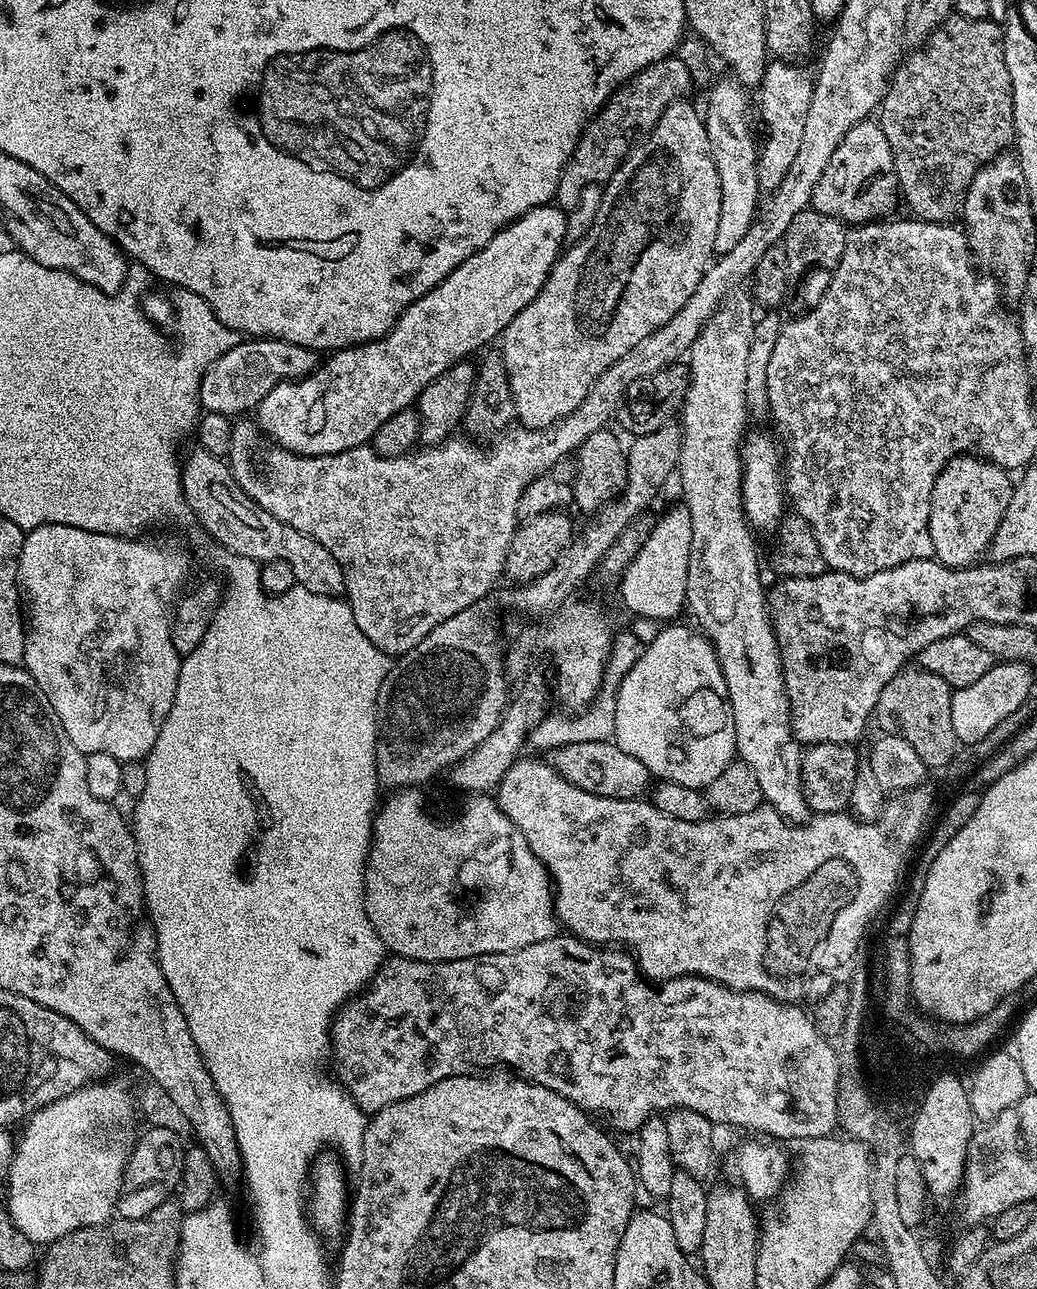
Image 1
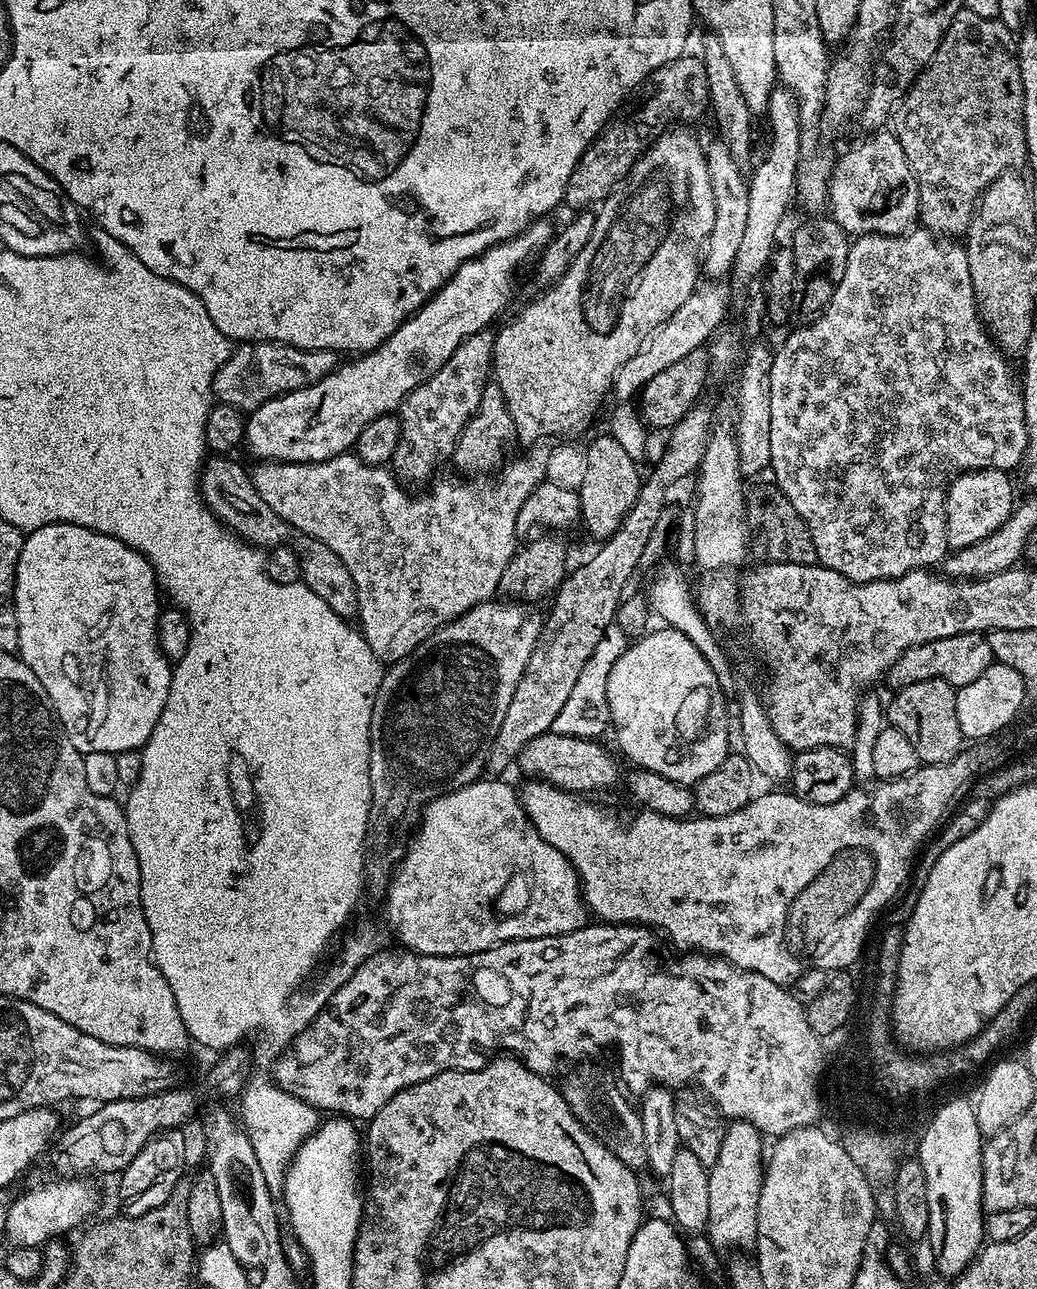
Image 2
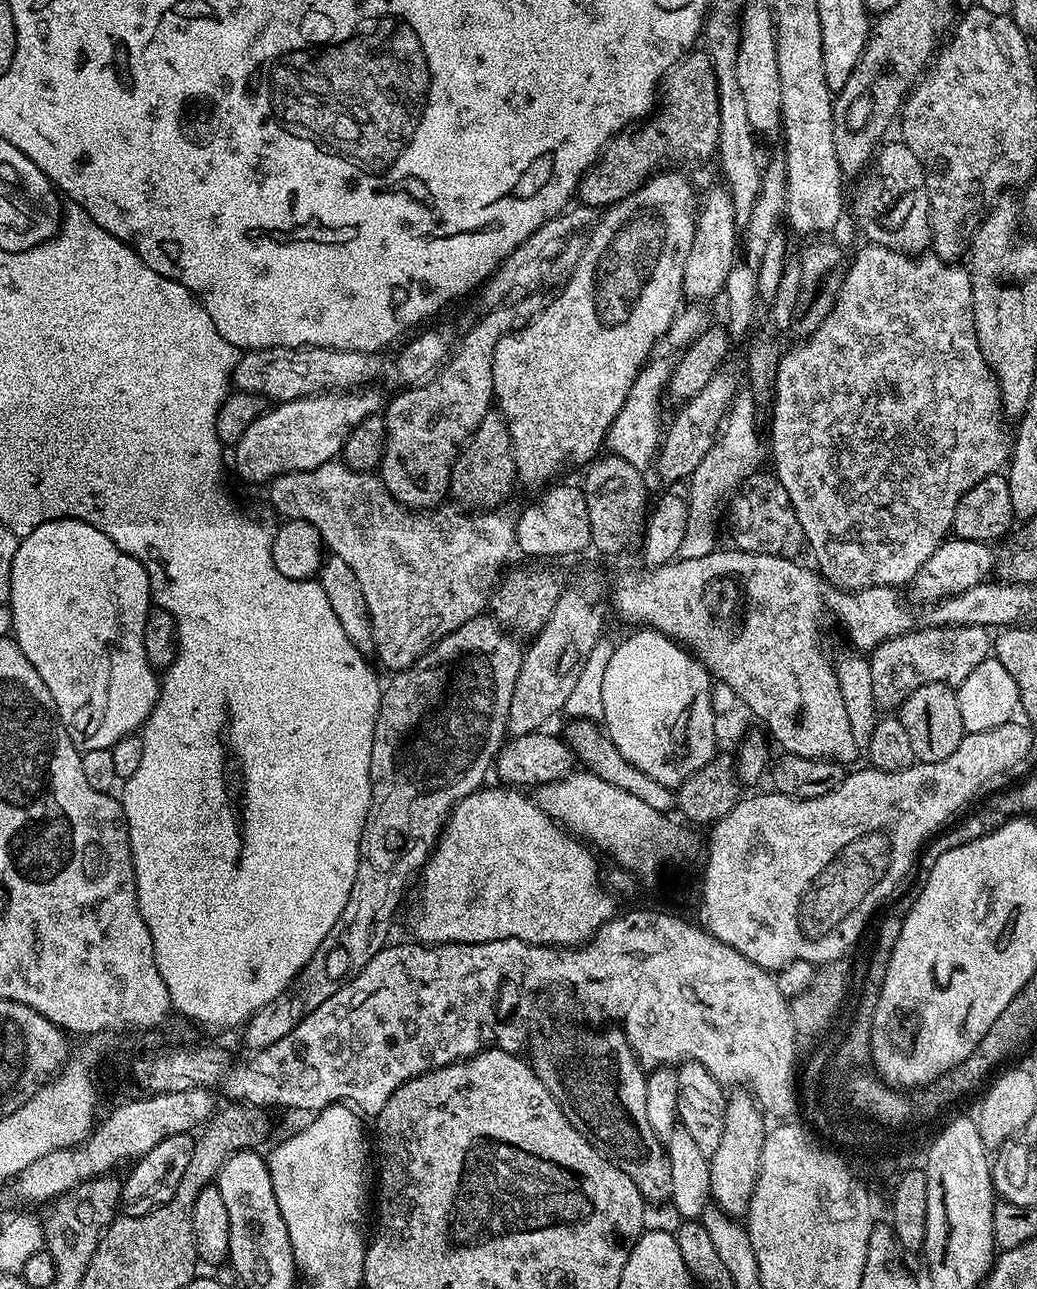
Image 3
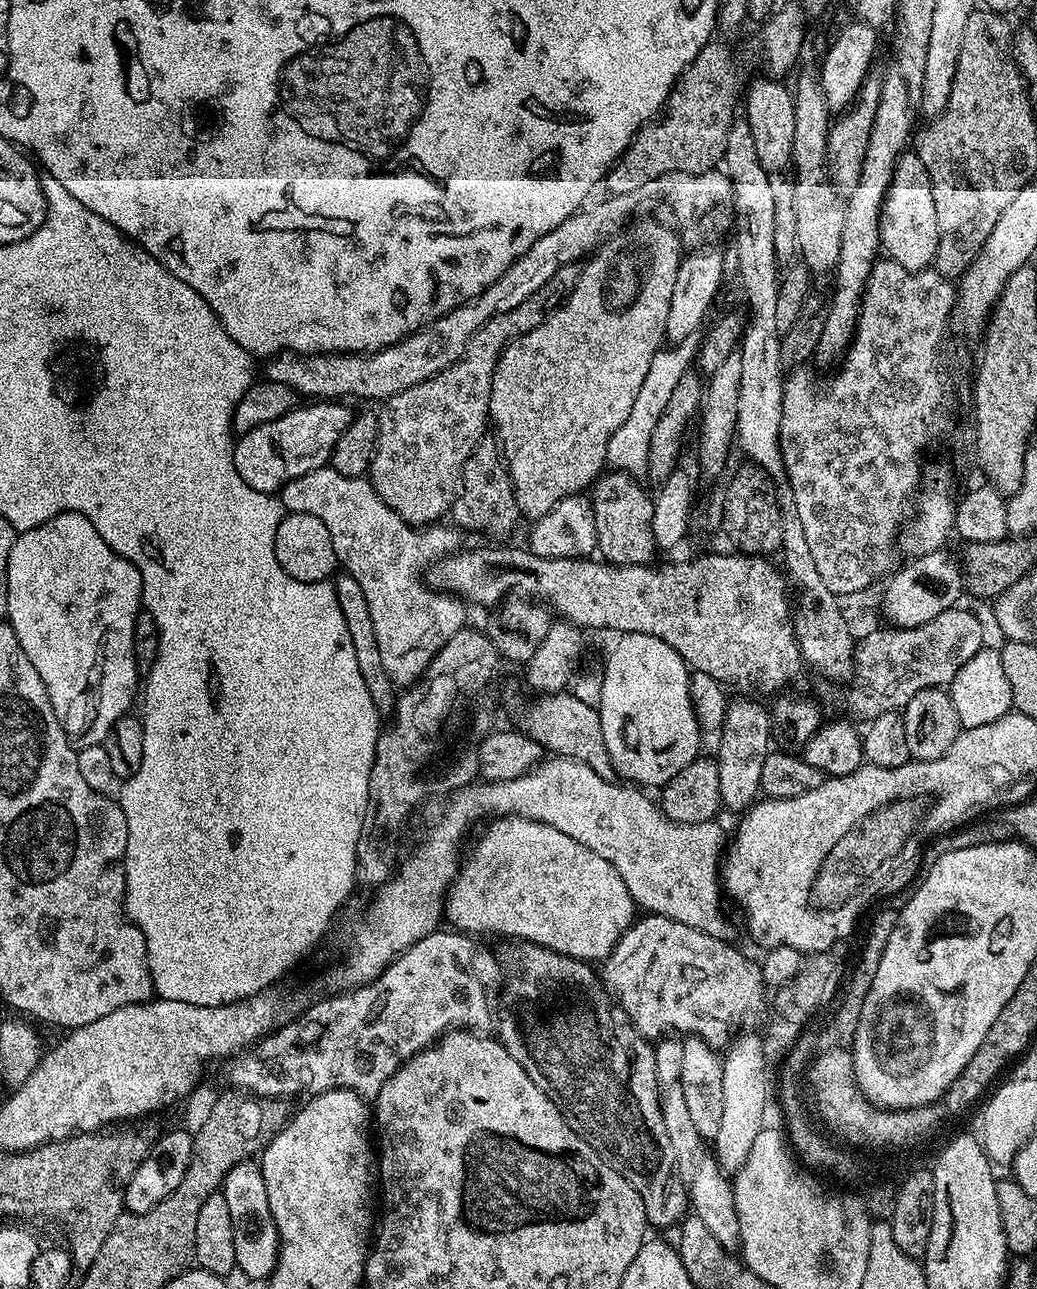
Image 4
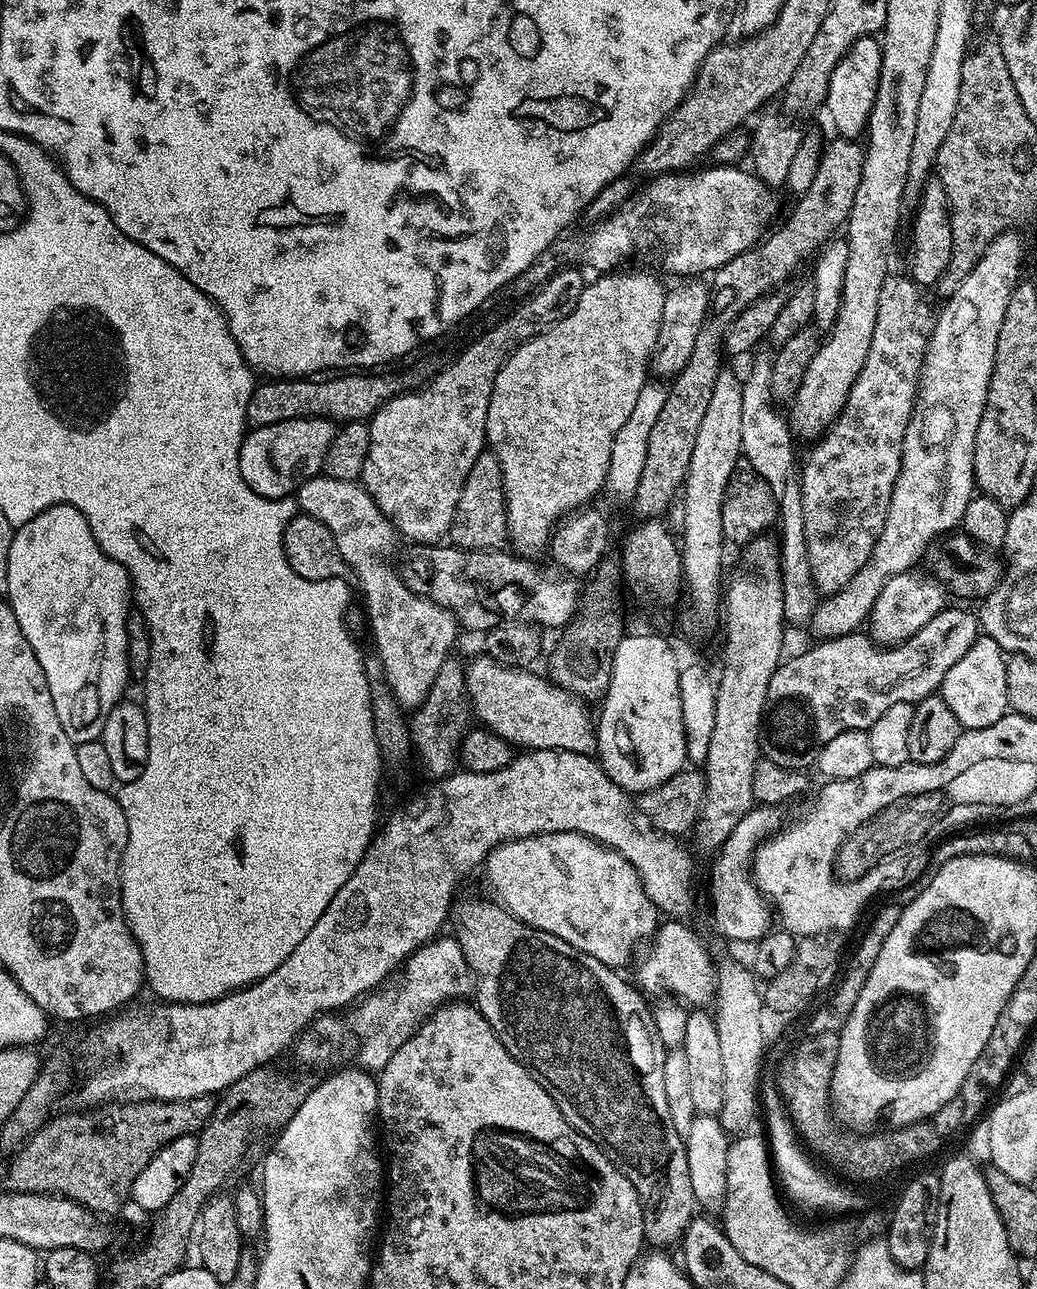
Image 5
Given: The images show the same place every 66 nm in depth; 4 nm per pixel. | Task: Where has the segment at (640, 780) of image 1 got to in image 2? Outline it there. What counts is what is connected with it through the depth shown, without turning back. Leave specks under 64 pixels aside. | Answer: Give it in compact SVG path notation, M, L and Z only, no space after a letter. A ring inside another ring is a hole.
M547 731L534 738L521 750L518 757L518 767L525 772L525 777L533 780L543 780L553 784L561 792L573 794L588 794L584 792L600 792L603 788L612 788L621 783L620 764L600 745L599 739L584 739L576 736L566 736Z

